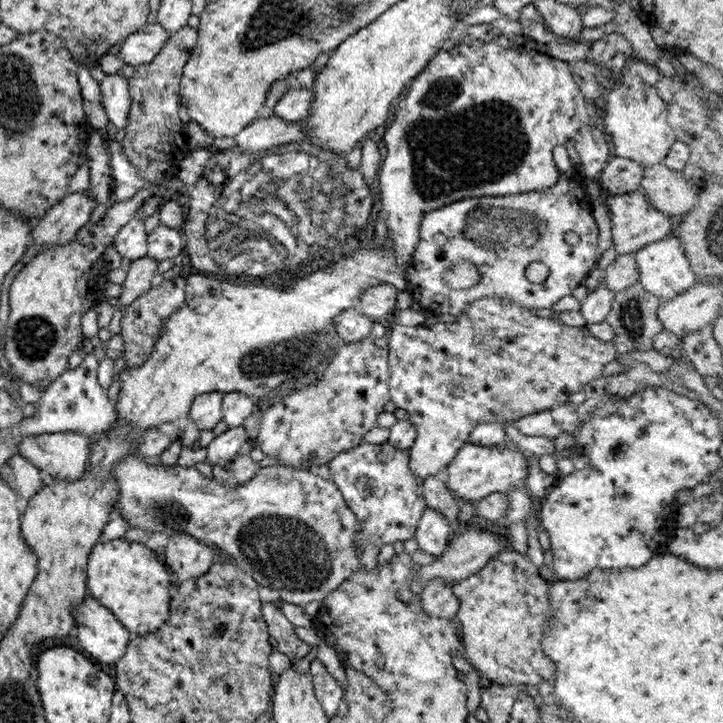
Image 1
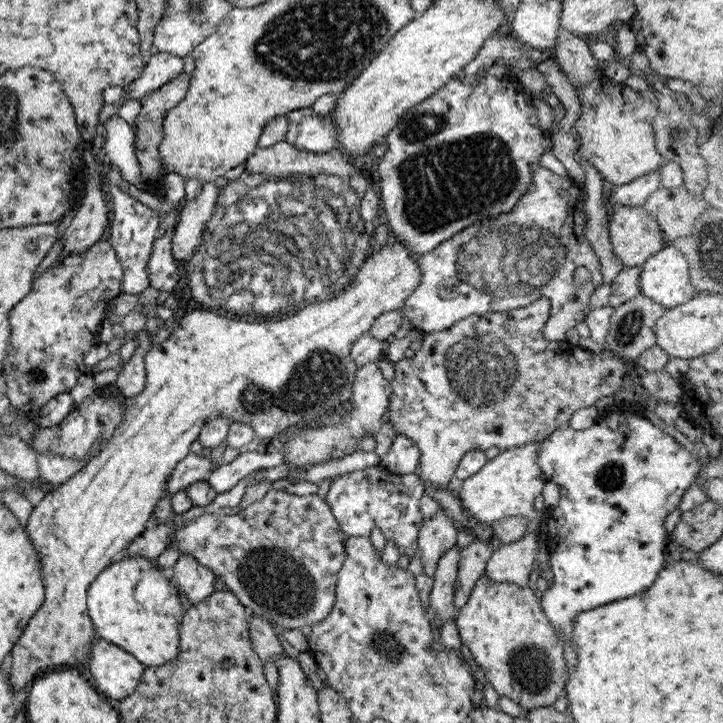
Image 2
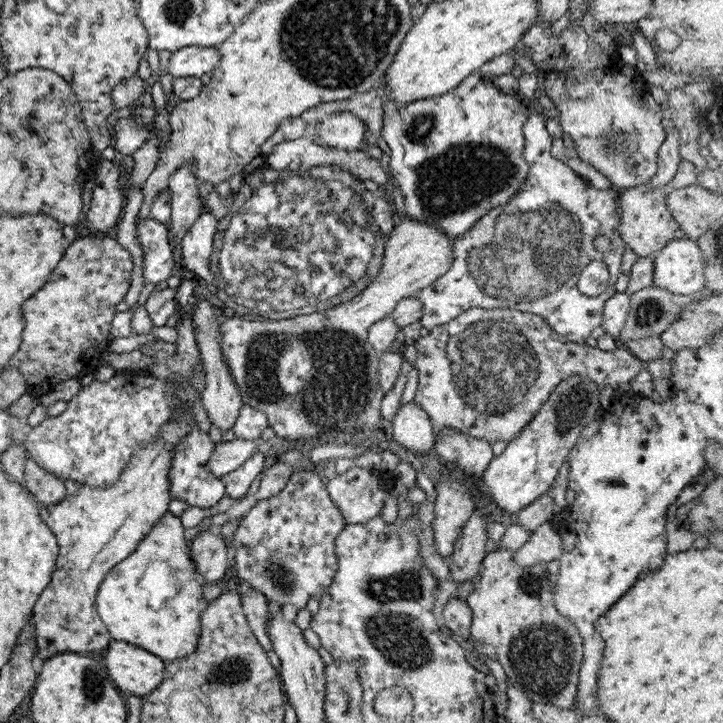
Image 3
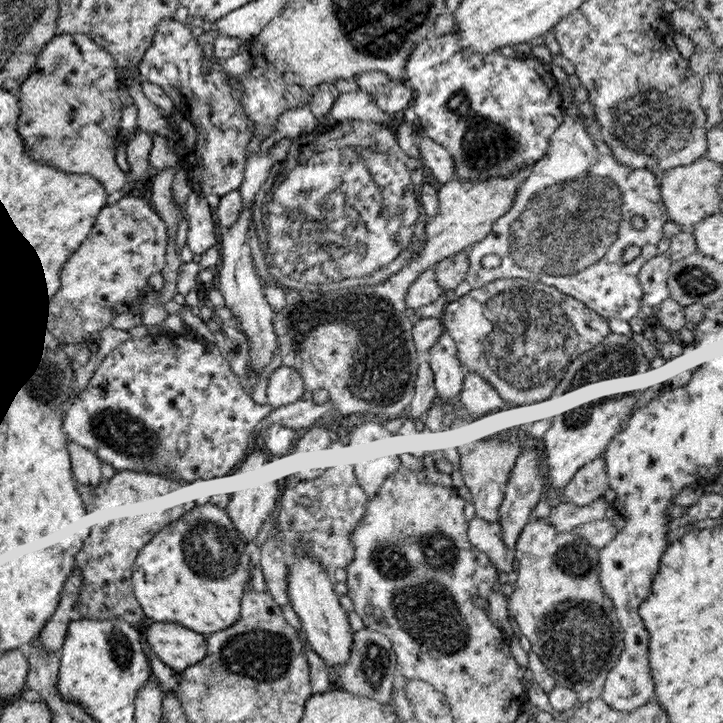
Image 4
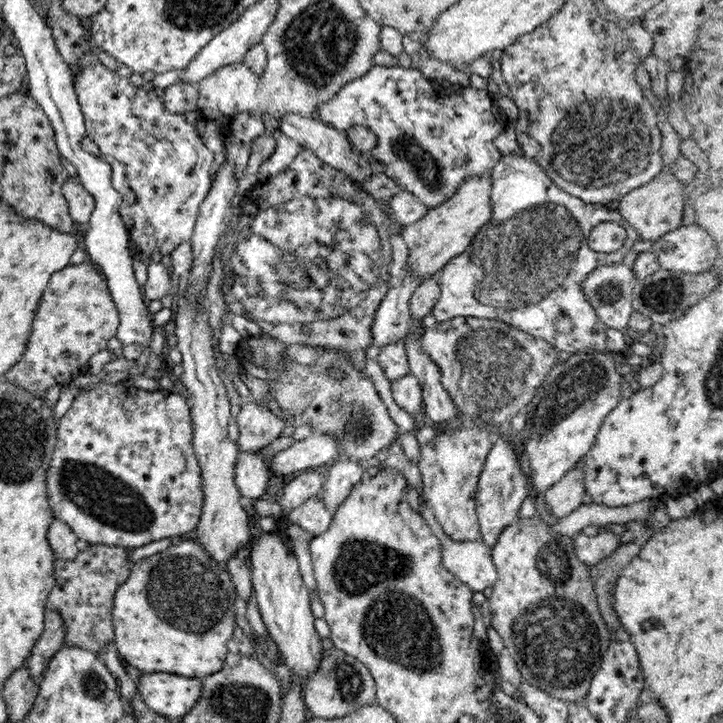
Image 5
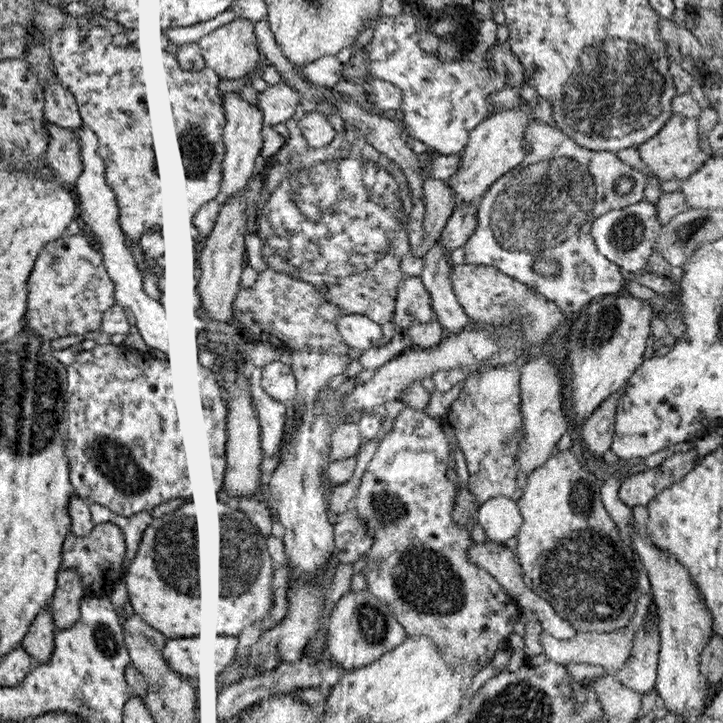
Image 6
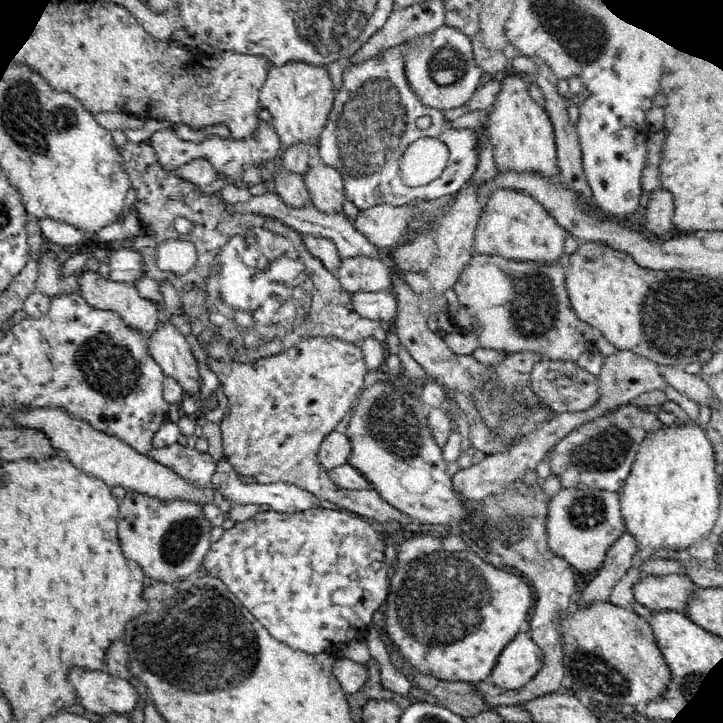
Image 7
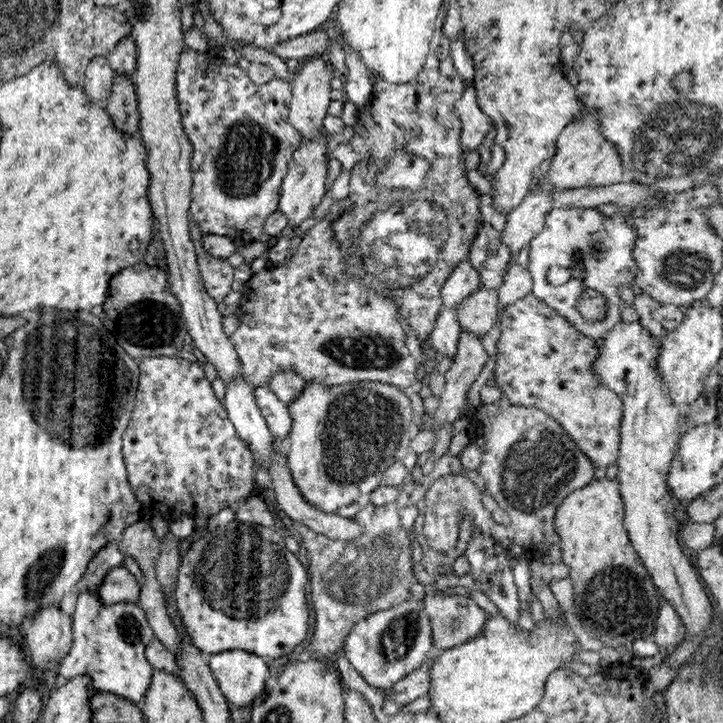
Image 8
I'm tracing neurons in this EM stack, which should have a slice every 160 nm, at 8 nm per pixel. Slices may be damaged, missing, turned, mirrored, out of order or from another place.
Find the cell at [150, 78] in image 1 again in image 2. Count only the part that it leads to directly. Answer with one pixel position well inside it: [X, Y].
[148, 128]

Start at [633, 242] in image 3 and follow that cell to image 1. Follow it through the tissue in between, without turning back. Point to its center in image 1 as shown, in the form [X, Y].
[634, 223]

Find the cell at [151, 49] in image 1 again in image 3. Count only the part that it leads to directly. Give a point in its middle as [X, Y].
[193, 61]

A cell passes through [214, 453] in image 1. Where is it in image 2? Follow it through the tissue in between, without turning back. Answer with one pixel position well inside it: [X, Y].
[223, 479]

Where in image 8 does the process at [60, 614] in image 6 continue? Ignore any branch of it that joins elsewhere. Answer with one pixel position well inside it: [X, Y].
[118, 586]

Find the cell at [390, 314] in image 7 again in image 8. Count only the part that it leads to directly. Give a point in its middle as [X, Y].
[444, 337]

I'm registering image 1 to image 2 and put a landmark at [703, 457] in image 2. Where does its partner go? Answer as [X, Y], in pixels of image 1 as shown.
[713, 431]

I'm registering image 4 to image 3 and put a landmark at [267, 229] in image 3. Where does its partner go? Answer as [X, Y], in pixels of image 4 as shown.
[295, 203]

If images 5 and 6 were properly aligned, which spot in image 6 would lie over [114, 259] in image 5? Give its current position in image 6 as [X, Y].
[102, 227]

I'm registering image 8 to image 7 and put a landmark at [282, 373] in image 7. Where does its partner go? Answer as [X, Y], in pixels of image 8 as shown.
[334, 314]

